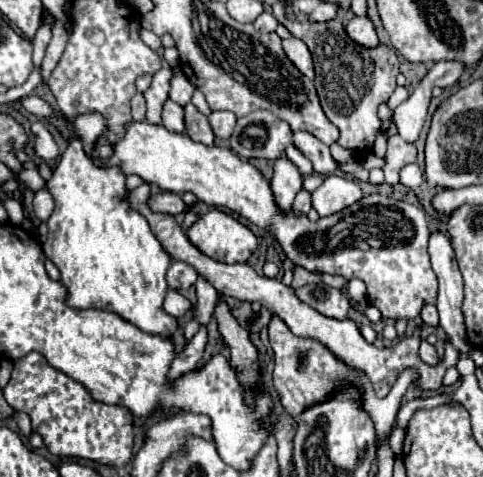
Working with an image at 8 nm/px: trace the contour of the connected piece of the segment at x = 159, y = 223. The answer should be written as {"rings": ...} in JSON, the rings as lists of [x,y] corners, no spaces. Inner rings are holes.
{"rings":[[[142,182],[138,188],[134,188],[130,192],[130,206],[138,212],[142,212],[142,216],[146,216],[152,232],[158,236],[158,240],[162,242],[162,246],[166,248],[166,252],[172,256],[172,260],[182,260],[188,262],[190,266],[196,268],[198,274],[206,276],[212,286],[222,294],[222,296],[234,296],[238,300],[244,302],[260,302],[264,308],[268,308],[272,314],[276,314],[278,318],[282,318],[286,322],[286,326],[300,338],[312,338],[320,344],[324,344],[338,360],[342,360],[344,364],[348,364],[350,368],[356,368],[360,372],[364,372],[368,376],[368,380],[374,386],[374,392],[378,398],[384,398],[390,388],[394,386],[394,382],[398,380],[398,376],[404,370],[416,370],[418,378],[416,378],[416,386],[420,390],[440,390],[442,388],[442,380],[447,371],[456,365],[458,359],[458,351],[449,342],[445,345],[445,353],[437,366],[426,364],[420,354],[418,354],[418,346],[420,346],[420,338],[418,336],[408,336],[404,340],[400,340],[396,346],[390,348],[376,348],[374,344],[366,342],[364,336],[360,334],[358,326],[354,320],[336,320],[336,318],[328,318],[324,314],[320,314],[318,310],[314,310],[312,306],[304,304],[298,296],[296,290],[292,286],[282,284],[276,278],[266,278],[266,276],[258,276],[248,264],[226,264],[226,262],[218,262],[212,260],[210,256],[202,254],[190,240],[188,236],[180,230],[178,222],[174,220],[174,216],[170,214],[158,214],[152,212],[148,206],[148,196],[150,196],[150,184]]]}

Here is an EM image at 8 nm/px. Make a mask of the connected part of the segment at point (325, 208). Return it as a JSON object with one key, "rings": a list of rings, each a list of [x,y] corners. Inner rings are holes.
{"rings":[[[328,176],[324,184],[312,192],[312,206],[320,216],[330,216],[358,202],[362,196],[364,192],[354,178]]]}

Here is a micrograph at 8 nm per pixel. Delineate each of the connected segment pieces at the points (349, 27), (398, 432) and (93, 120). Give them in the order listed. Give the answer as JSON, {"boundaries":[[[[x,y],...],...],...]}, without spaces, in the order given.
{"boundaries":[[[[354,16],[348,24],[346,24],[346,32],[348,36],[362,46],[372,48],[374,44],[378,44],[378,34],[376,34],[376,26],[372,22],[370,16]]],[[[394,426],[394,430],[392,430],[392,436],[390,436],[390,446],[392,446],[392,450],[394,450],[394,454],[396,454],[396,456],[402,456],[404,434],[406,434],[406,430],[404,430],[404,428],[398,428],[398,426]]],[[[82,114],[82,116],[76,118],[76,130],[78,130],[78,136],[80,136],[82,142],[84,142],[86,152],[90,152],[94,140],[96,140],[96,138],[102,134],[102,130],[104,130],[104,120],[102,120],[102,116],[98,116],[98,114]]]]}

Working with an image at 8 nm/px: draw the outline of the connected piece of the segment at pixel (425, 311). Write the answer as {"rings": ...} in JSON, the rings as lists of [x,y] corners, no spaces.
{"rings":[[[426,304],[426,306],[422,308],[420,316],[422,316],[422,320],[424,320],[428,326],[432,326],[432,328],[436,328],[436,326],[438,326],[438,310],[436,310],[436,306]]]}

